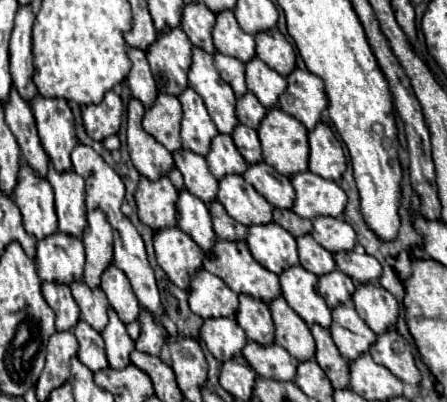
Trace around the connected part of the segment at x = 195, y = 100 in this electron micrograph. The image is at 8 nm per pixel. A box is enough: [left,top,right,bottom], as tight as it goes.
[178,87,218,155]

